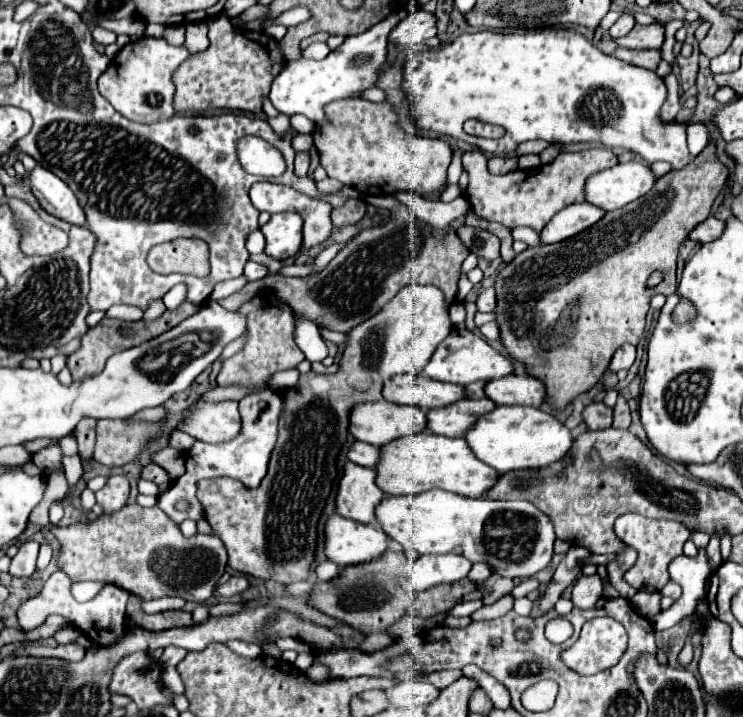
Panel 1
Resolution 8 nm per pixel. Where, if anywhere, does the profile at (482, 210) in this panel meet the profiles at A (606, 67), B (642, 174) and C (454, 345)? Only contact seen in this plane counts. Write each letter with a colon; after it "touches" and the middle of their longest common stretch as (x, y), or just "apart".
A: touches (600, 145)
B: touches (593, 174)
C: apart

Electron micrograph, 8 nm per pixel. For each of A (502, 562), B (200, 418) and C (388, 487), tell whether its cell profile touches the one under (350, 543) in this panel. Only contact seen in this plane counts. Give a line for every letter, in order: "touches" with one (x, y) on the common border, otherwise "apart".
A: touches (383, 530)
B: apart
C: apart

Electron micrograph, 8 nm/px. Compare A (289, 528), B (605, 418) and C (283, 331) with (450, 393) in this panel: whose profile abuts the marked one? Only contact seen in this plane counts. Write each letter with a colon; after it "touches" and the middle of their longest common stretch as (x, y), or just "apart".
A: touches (393, 377)
B: apart
C: apart

